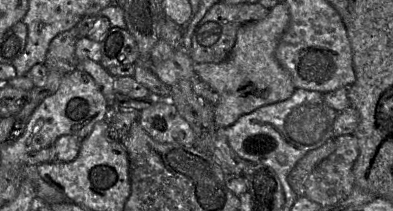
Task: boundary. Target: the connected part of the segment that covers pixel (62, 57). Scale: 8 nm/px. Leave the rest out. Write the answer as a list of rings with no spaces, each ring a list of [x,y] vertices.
[[[84,16],[70,30],[53,38],[43,63],[49,71],[57,71],[65,75],[75,69],[81,69],[80,62],[76,56],[76,43],[81,38],[87,37],[98,17],[103,16]]]

